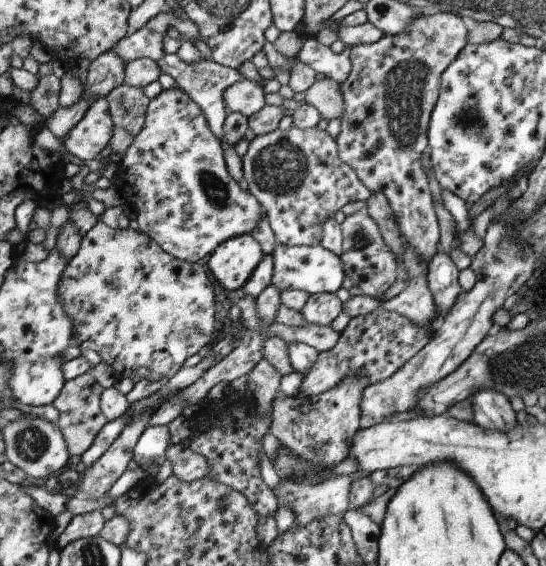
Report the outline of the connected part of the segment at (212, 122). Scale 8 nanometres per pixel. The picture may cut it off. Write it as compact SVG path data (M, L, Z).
M166 53L165 56L157 63L161 73L170 75L189 98L202 110L206 118L210 131L216 139L222 140L224 135L224 124L228 116L228 109L223 100L223 93L235 83L243 80L242 74L238 69L232 69L208 60L208 58L200 58L192 64L187 64L176 53Z

